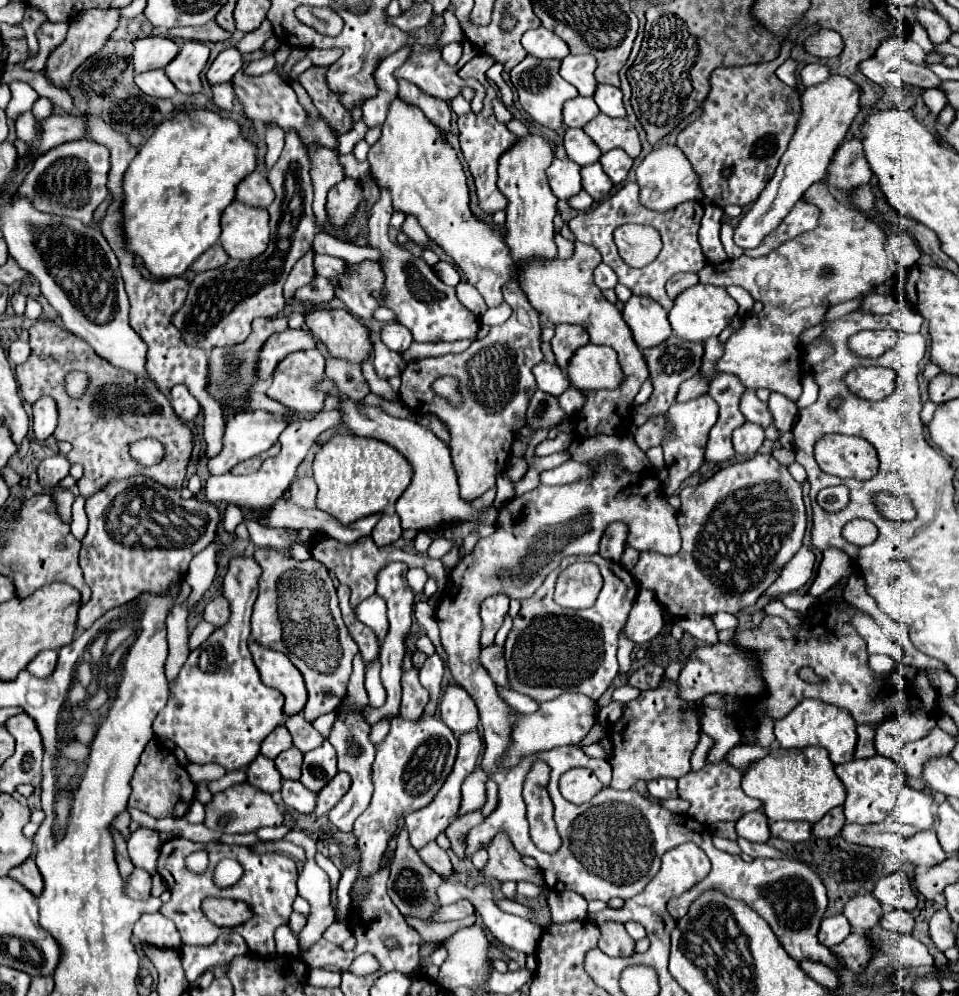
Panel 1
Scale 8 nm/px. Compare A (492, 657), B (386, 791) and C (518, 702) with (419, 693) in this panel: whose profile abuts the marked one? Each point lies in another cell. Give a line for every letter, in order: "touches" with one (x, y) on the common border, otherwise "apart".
A: apart
B: touches (409, 719)
C: apart

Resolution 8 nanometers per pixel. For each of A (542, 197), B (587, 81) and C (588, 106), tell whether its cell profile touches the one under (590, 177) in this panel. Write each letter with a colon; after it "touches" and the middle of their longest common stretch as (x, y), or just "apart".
A: apart
B: apart
C: apart

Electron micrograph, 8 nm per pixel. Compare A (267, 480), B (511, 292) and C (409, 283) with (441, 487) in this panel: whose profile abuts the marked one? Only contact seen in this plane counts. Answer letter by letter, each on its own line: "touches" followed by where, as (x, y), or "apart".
A: touches (340, 416)
B: touches (456, 475)
C: apart

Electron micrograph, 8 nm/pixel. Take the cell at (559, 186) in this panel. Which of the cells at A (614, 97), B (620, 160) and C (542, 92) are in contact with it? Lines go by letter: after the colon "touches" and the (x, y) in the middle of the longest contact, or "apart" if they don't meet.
A: apart
B: apart
C: apart

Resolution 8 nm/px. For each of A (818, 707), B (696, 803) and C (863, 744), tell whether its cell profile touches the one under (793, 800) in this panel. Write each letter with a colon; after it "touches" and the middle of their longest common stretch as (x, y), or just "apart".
A: touches (809, 745)
B: touches (746, 793)
C: apart

